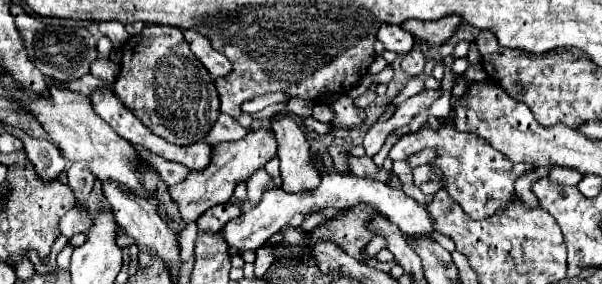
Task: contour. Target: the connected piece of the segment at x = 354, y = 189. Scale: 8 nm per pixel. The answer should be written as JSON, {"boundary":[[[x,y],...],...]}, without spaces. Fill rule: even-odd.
{"boundary":[[[331,172],[331,174],[323,176],[319,188],[315,188],[311,192],[289,194],[289,192],[279,190],[279,188],[267,190],[263,194],[261,202],[251,212],[243,212],[233,222],[227,222],[219,234],[233,248],[239,248],[239,250],[257,250],[279,228],[287,226],[293,214],[309,214],[309,212],[319,212],[323,208],[351,208],[351,206],[357,206],[357,204],[371,204],[371,206],[375,206],[405,236],[413,236],[417,232],[431,232],[433,230],[429,212],[425,208],[421,208],[413,198],[405,196],[403,190],[393,190],[385,182],[375,182],[375,180],[369,180],[369,178],[359,178],[359,176],[353,176],[353,174]]]}

